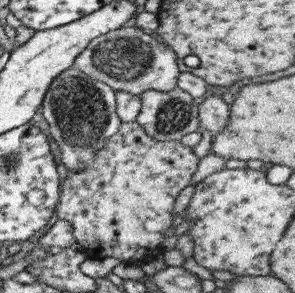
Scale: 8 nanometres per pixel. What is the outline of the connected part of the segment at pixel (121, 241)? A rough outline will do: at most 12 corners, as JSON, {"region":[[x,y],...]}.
{"region":[[120,122],[60,183],[87,258],[162,253],[200,158]]}

